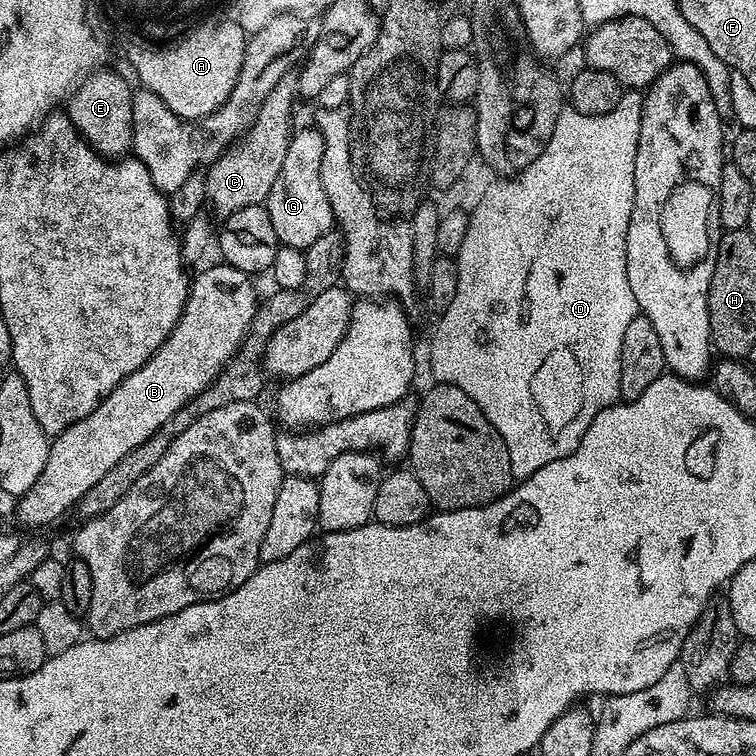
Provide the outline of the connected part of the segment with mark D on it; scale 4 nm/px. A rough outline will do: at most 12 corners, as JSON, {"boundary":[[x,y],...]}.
{"boundary":[[644,96],[485,190],[431,379],[517,481],[621,399]]}

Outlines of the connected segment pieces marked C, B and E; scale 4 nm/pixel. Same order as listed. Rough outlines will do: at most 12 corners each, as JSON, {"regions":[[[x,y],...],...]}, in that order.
{"regions":[[[283,76],[246,140],[206,172],[220,218],[264,204],[294,130],[298,80]],[[223,262],[191,277],[174,330],[49,443],[19,497],[28,528],[82,494],[202,394],[258,297]],[[89,72],[66,114],[99,156],[132,152],[133,85]]]}

